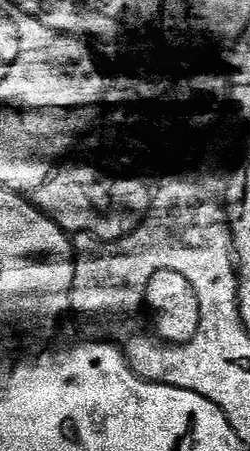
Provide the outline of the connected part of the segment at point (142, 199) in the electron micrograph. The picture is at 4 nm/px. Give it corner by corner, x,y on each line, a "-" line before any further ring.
94,166
55,169
50,178
32,192
33,205
70,236
93,234
95,238
113,240
131,234
150,213
152,190
138,179
141,177
110,174
105,174

